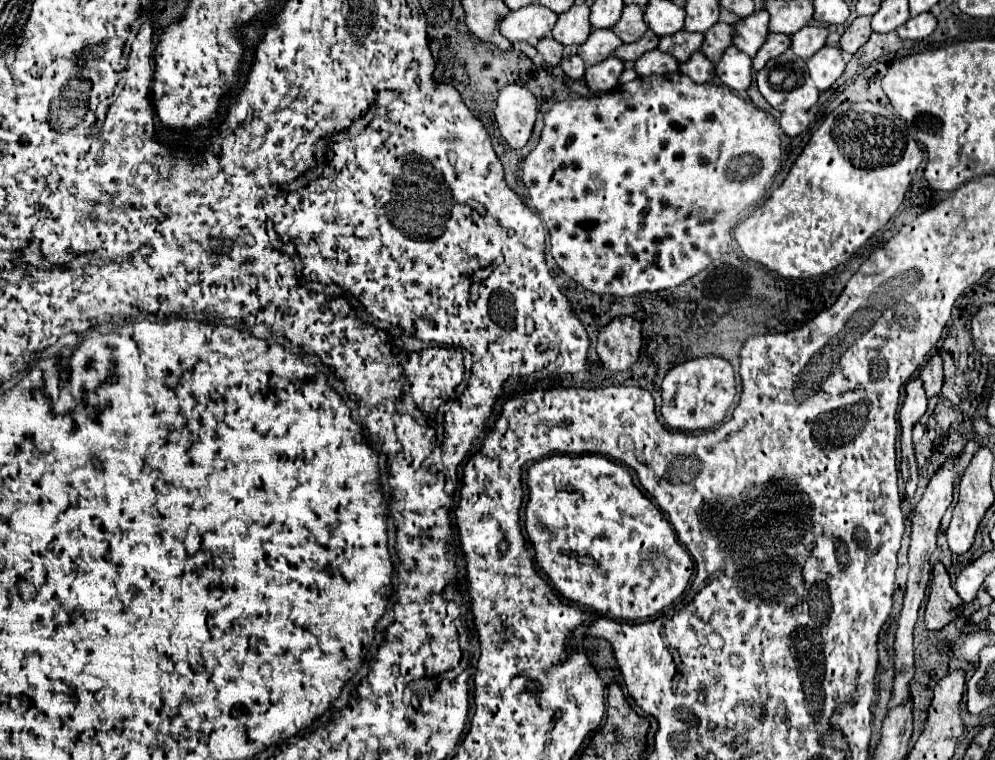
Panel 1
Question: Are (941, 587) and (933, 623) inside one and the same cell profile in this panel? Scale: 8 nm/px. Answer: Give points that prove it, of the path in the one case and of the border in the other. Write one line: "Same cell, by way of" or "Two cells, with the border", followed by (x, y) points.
Same cell, by way of (939, 605)

